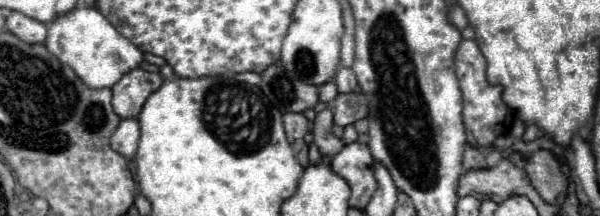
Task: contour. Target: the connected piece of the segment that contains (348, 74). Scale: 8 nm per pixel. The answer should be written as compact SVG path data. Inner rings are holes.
M344 66L338 70L334 82L338 86L338 92L354 92L358 88L358 82L356 82L352 68L344 68Z

